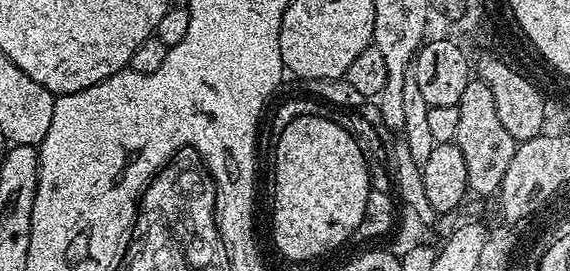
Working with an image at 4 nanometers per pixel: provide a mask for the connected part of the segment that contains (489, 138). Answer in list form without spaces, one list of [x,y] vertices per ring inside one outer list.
[[[477,77],[472,78],[469,85],[465,85],[465,93],[461,93],[458,109],[459,120],[454,143],[465,157],[467,190],[472,196],[494,196],[503,183],[505,169],[509,169],[509,161],[513,161],[517,141],[509,137],[509,133],[505,133],[497,118],[497,108],[493,106],[493,93],[489,93],[489,85],[485,85]]]

